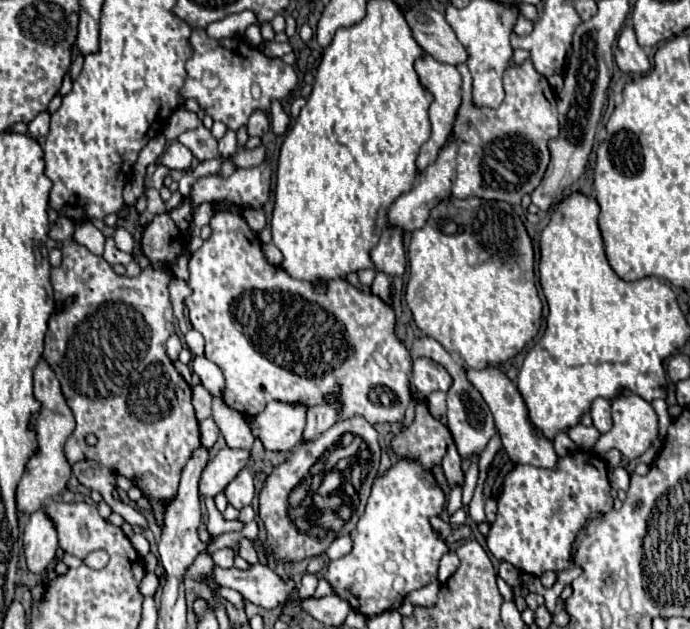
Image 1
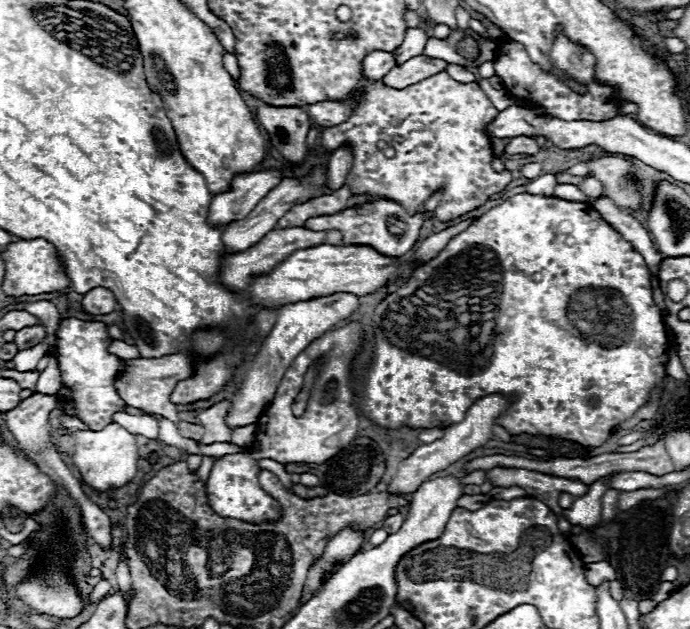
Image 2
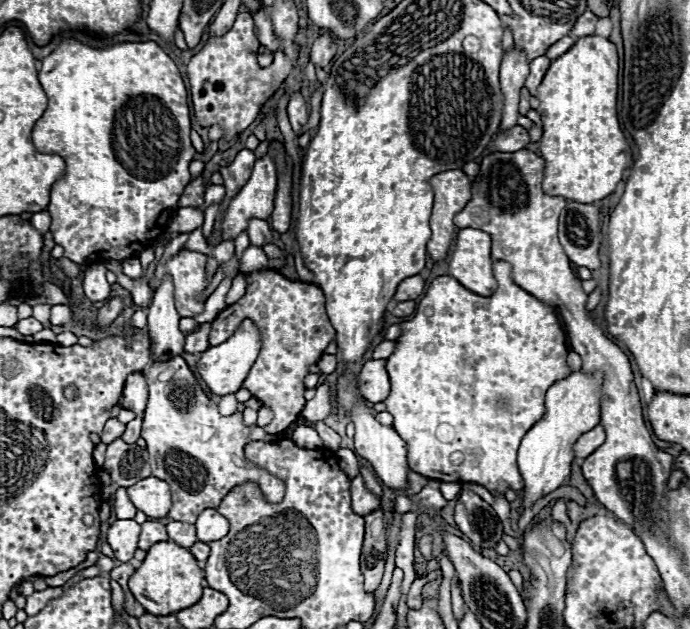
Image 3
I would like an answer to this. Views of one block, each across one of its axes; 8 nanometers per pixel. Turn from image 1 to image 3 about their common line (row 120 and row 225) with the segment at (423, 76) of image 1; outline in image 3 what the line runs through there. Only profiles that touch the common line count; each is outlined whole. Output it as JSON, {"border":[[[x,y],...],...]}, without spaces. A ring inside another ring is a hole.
{"border":[[[446,170],[430,178],[434,192],[434,210],[430,218],[432,238],[428,242],[428,254],[434,262],[444,260],[454,238],[454,214],[470,202],[472,180],[462,170]]]}

